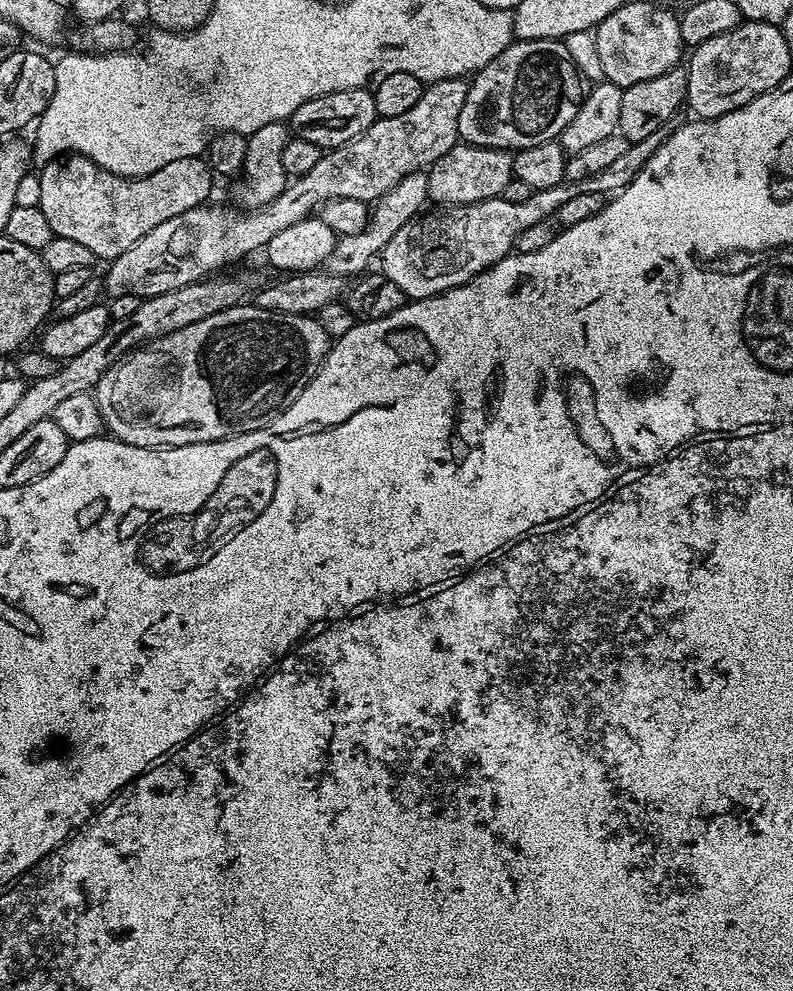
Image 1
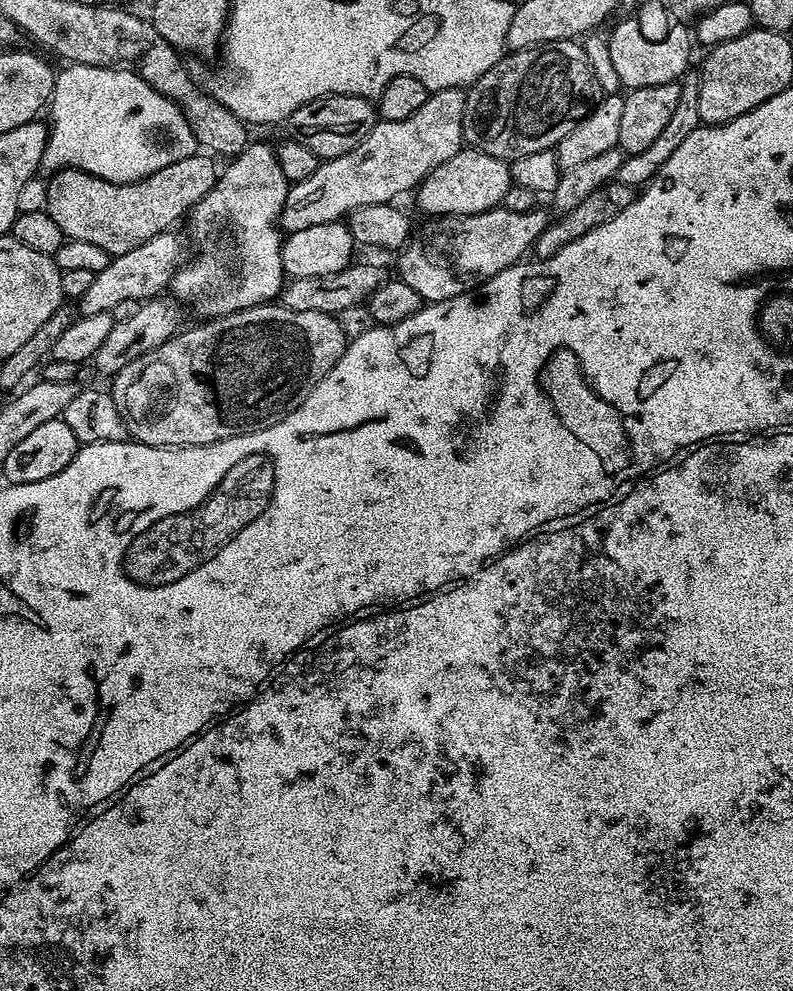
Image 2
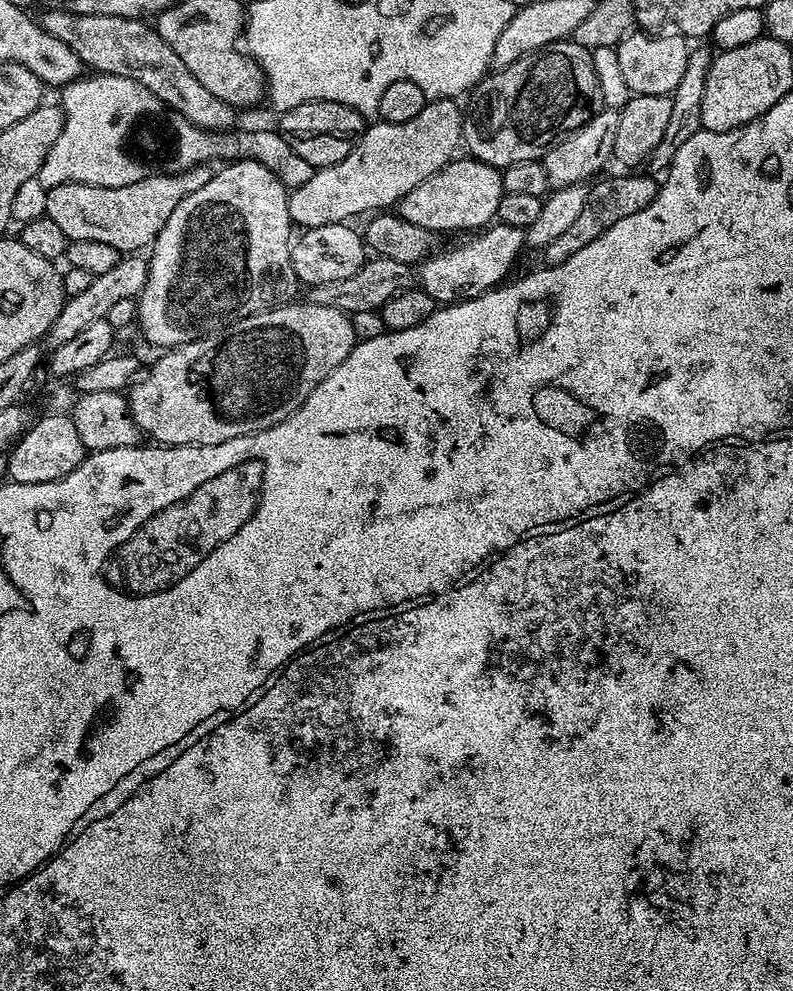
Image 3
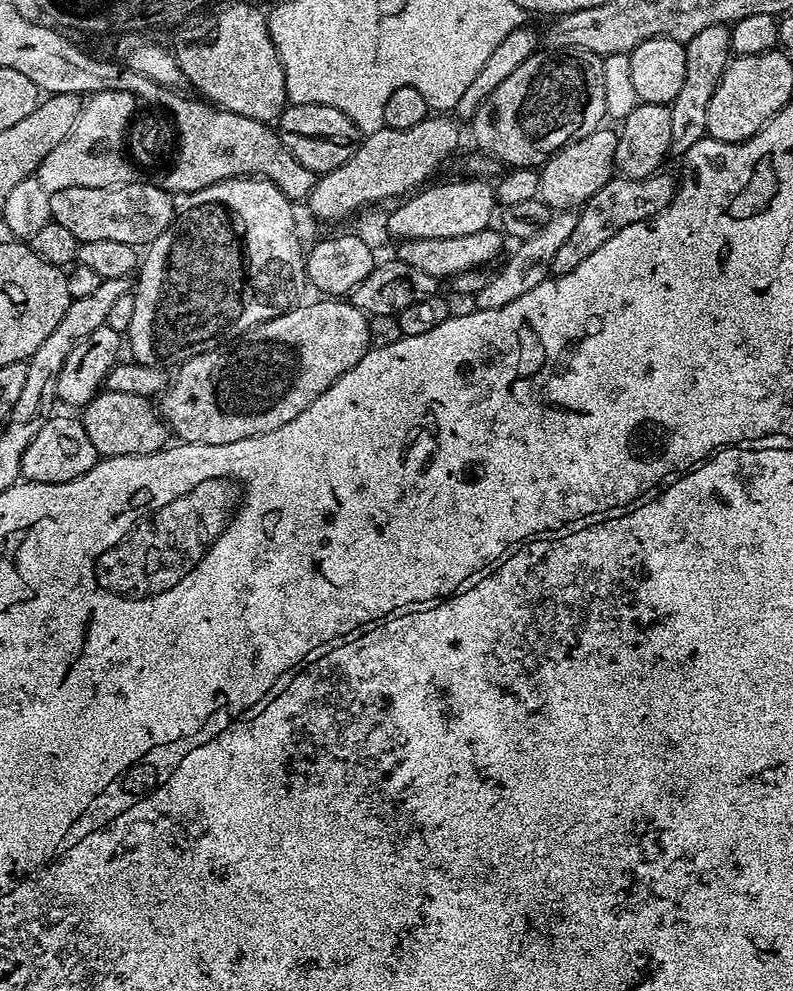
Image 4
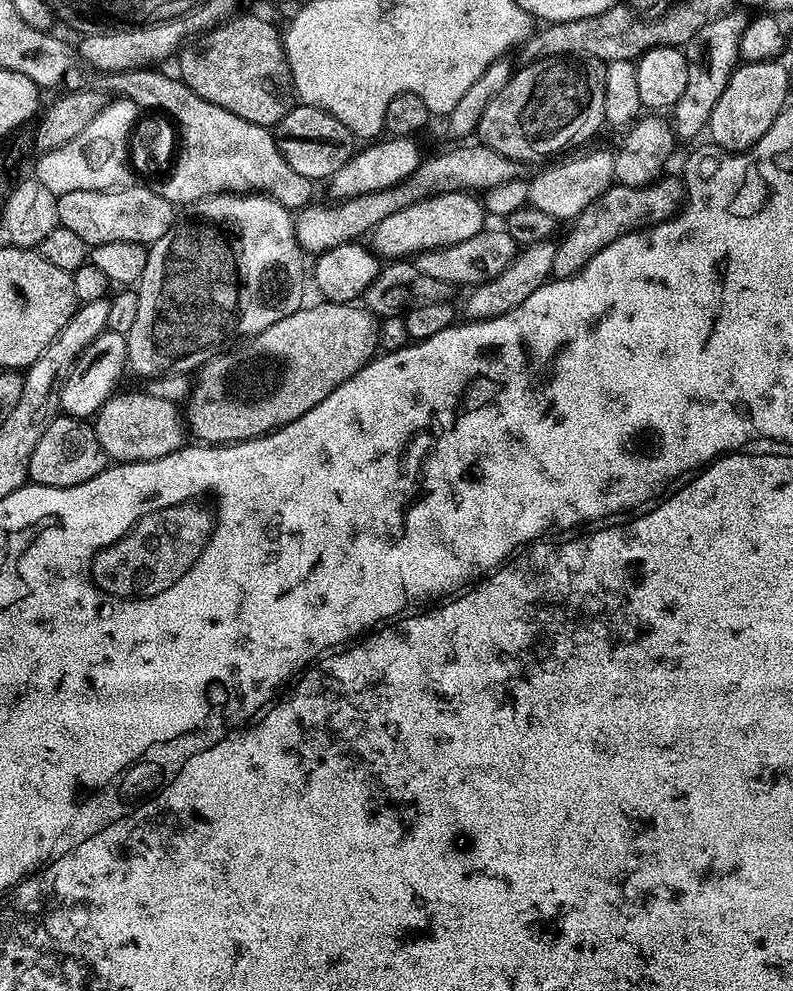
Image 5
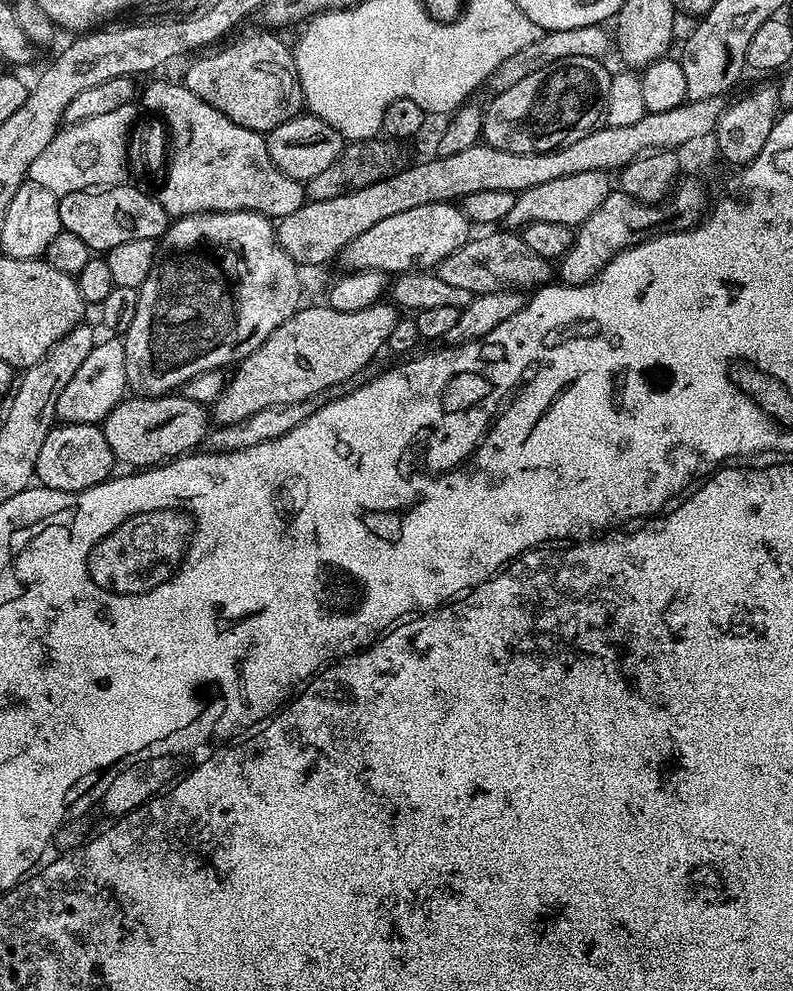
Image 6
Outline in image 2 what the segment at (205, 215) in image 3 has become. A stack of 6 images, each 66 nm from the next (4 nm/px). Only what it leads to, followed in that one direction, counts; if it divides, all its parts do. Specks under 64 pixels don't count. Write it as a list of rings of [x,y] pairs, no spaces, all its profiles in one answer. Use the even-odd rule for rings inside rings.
[[[249,142],[238,155],[231,157],[225,164],[228,165],[225,168],[223,165],[210,194],[203,196],[190,213],[192,236],[200,247],[200,253],[189,264],[188,261],[181,263],[172,275],[170,285],[171,295],[177,301],[185,305],[193,304],[204,318],[229,316],[241,312],[243,308],[253,308],[275,301],[286,285],[286,273],[280,257],[282,232],[278,221],[290,182],[286,174],[282,174],[275,147],[271,143],[268,145]]]

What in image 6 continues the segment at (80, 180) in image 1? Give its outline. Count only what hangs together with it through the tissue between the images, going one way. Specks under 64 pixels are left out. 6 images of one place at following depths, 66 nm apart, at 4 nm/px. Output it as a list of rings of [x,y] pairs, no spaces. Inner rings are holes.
[[[120,184],[116,188],[102,188],[86,192],[66,194],[58,199],[58,218],[63,231],[82,238],[93,253],[106,254],[114,246],[131,240],[155,240],[168,231],[170,217],[162,210],[159,199],[145,189],[131,184]]]

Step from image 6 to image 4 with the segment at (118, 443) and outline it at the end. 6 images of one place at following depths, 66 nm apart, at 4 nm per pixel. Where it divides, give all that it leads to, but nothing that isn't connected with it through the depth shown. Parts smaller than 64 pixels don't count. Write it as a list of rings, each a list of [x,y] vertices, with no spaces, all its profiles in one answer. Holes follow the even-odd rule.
[[[101,390],[89,404],[83,405],[82,412],[86,434],[90,434],[90,442],[94,442],[94,450],[101,457],[154,454],[169,447],[168,422],[160,415],[157,405],[147,396]]]

